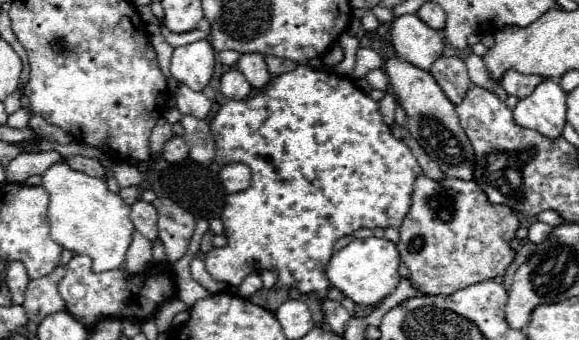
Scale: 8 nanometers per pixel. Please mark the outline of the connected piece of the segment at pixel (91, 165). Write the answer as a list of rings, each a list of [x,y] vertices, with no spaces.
[[[76,155],[76,157],[70,157],[70,159],[64,159],[72,169],[76,171],[82,171],[86,175],[92,175],[92,177],[98,177],[98,179],[106,179],[106,167],[98,161],[98,159],[88,159],[88,157],[82,157],[82,155]]]

